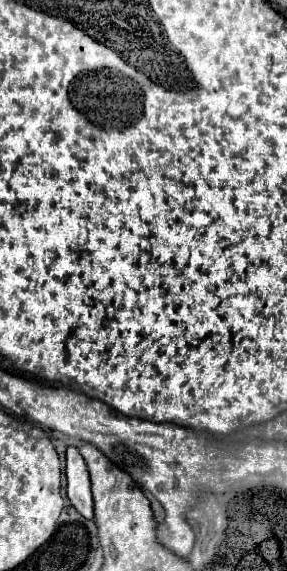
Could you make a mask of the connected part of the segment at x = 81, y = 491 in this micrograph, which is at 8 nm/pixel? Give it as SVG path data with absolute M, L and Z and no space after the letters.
M75 446L67 448L67 496L71 504L85 516L93 518L93 498L87 464Z

